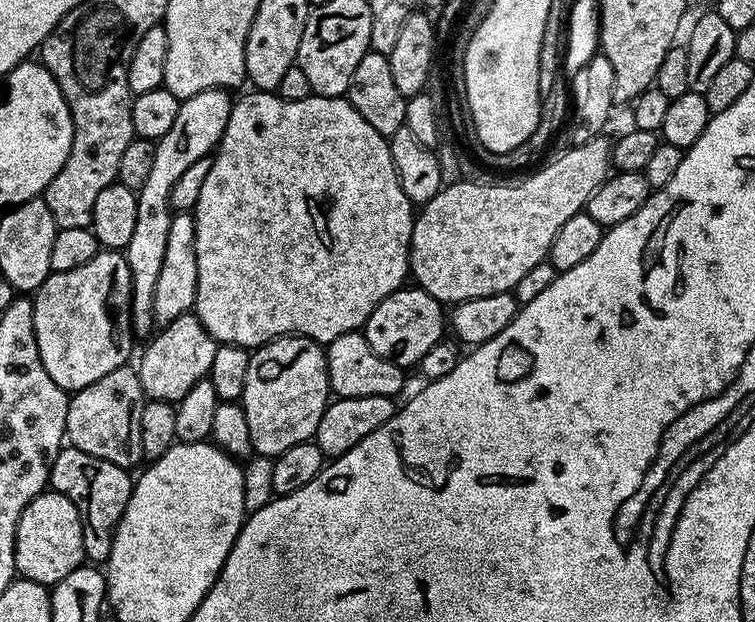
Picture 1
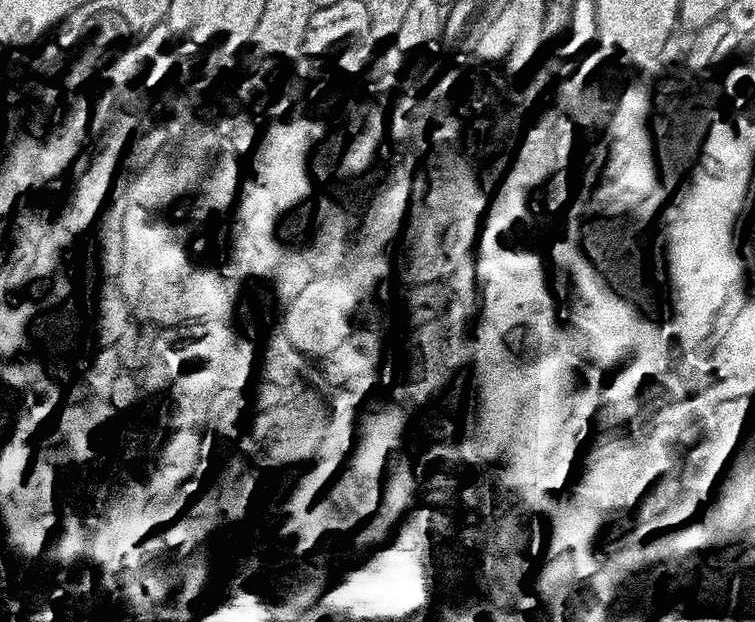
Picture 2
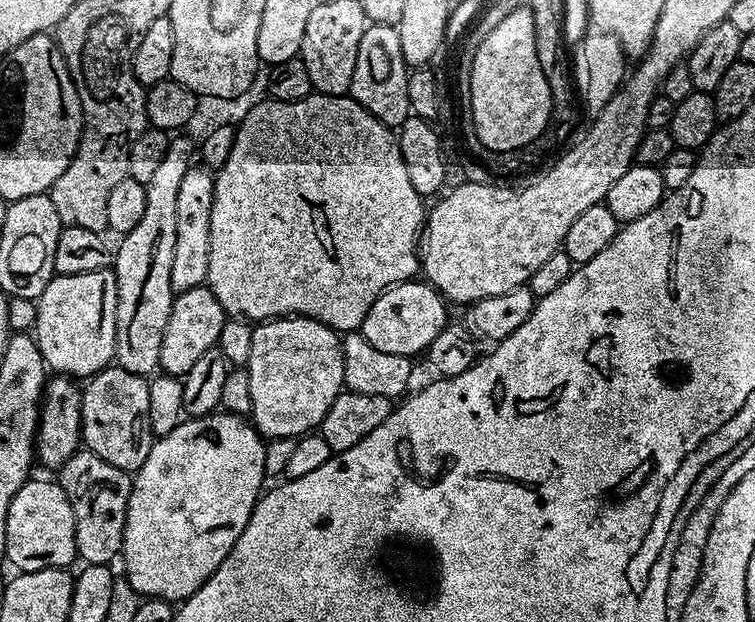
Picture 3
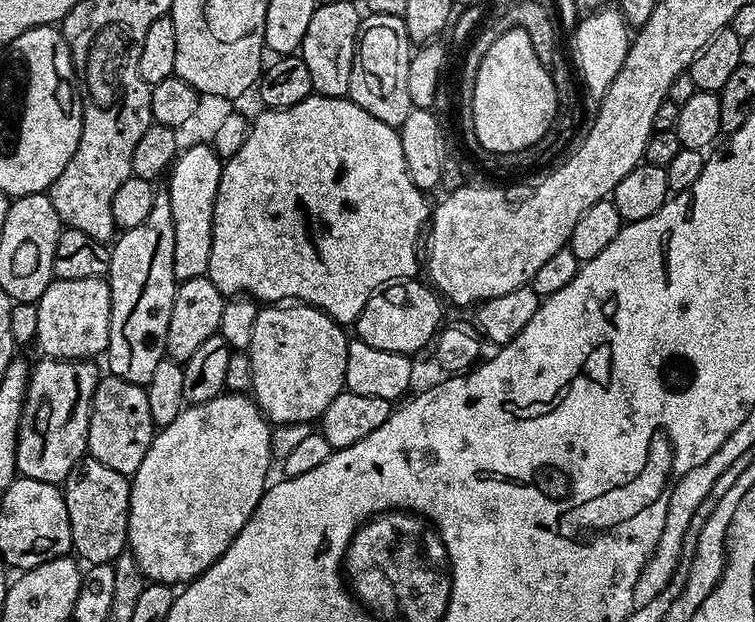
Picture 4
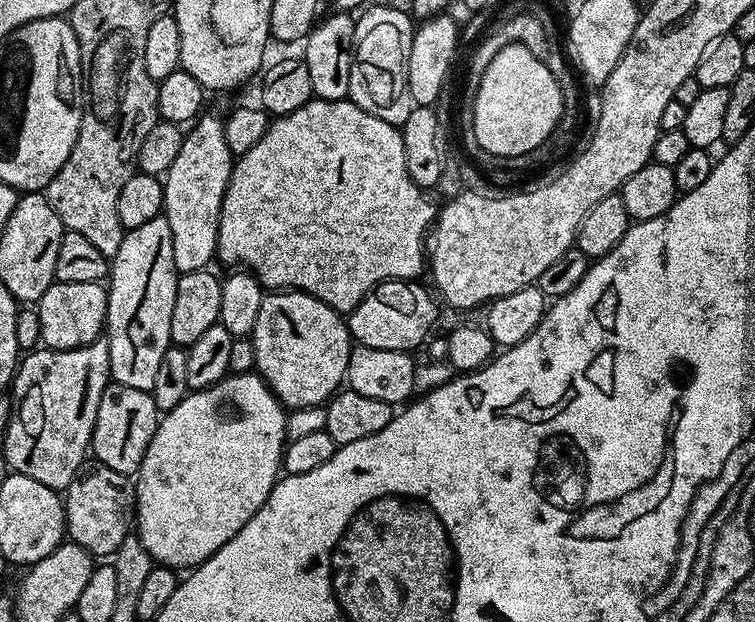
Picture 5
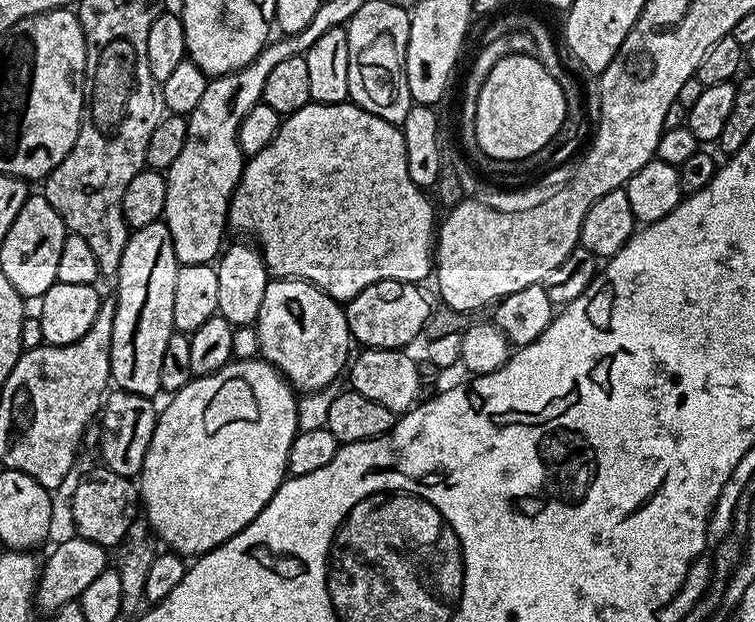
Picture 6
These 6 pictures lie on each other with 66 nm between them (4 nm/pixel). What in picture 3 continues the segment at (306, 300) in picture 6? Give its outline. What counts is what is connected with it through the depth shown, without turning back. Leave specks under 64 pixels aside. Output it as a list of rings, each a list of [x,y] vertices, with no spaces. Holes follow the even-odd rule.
[[[282,316],[257,323],[248,355],[251,423],[268,440],[307,436],[319,429],[334,398],[345,391],[344,345],[330,326],[308,316]]]

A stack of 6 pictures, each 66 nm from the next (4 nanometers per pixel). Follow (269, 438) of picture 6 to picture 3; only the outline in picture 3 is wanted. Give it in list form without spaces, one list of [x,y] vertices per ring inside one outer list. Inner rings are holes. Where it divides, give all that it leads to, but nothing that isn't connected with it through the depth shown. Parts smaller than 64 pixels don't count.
[[[223,410],[211,416],[185,418],[170,434],[153,443],[146,462],[132,477],[124,523],[123,575],[140,597],[183,602],[212,577],[250,522],[266,484],[265,465],[266,444],[260,433],[243,415]]]

